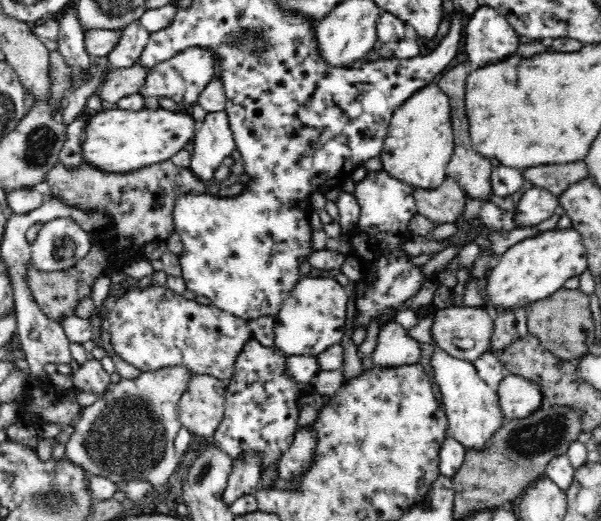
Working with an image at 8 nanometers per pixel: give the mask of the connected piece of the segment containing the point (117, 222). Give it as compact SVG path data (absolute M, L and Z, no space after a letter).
M170 159L122 173L103 171L83 160L73 168L67 168L59 162L47 172L45 179L49 185L47 196L58 198L65 206L86 214L101 212L109 218L105 228L89 233L91 248L75 266L55 272L41 272L34 266L27 270L25 277L33 298L43 314L58 323L63 316L75 315L75 306L79 300L89 298L95 280L105 274L107 266L119 260L123 260L124 265L131 260L145 261L147 244L164 242L175 232L173 208L180 195L205 195L208 190L206 182L197 179L191 169L178 167Z

